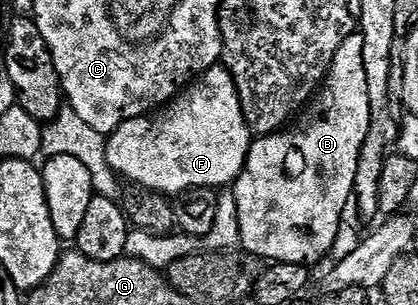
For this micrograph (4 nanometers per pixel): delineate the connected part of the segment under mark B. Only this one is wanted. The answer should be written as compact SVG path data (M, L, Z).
M361 32L350 33L348 39L340 43L340 51L336 51L336 59L309 109L310 113L301 114L303 117L302 122L301 117L297 122L298 129L287 128L251 140L242 173L232 186L240 223L241 248L266 263L314 267L338 241L338 224L342 221L346 204L351 204L360 151L370 130L368 75L364 75L364 39Z

